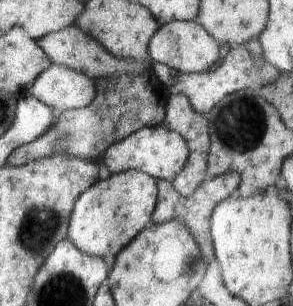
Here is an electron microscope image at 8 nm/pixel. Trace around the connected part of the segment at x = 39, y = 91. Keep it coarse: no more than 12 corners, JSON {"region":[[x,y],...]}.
{"region":[[51,63],[30,93],[58,113],[94,101],[94,80]]}

